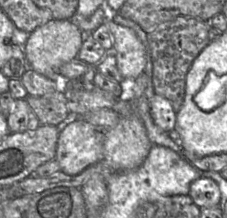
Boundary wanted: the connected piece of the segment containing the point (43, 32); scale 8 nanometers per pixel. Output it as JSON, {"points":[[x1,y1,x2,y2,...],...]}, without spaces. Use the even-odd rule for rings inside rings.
{"points":[[53,18,30,34,23,48,28,68,61,83,60,68,78,56,82,43,80,29,73,25,69,19]]}

